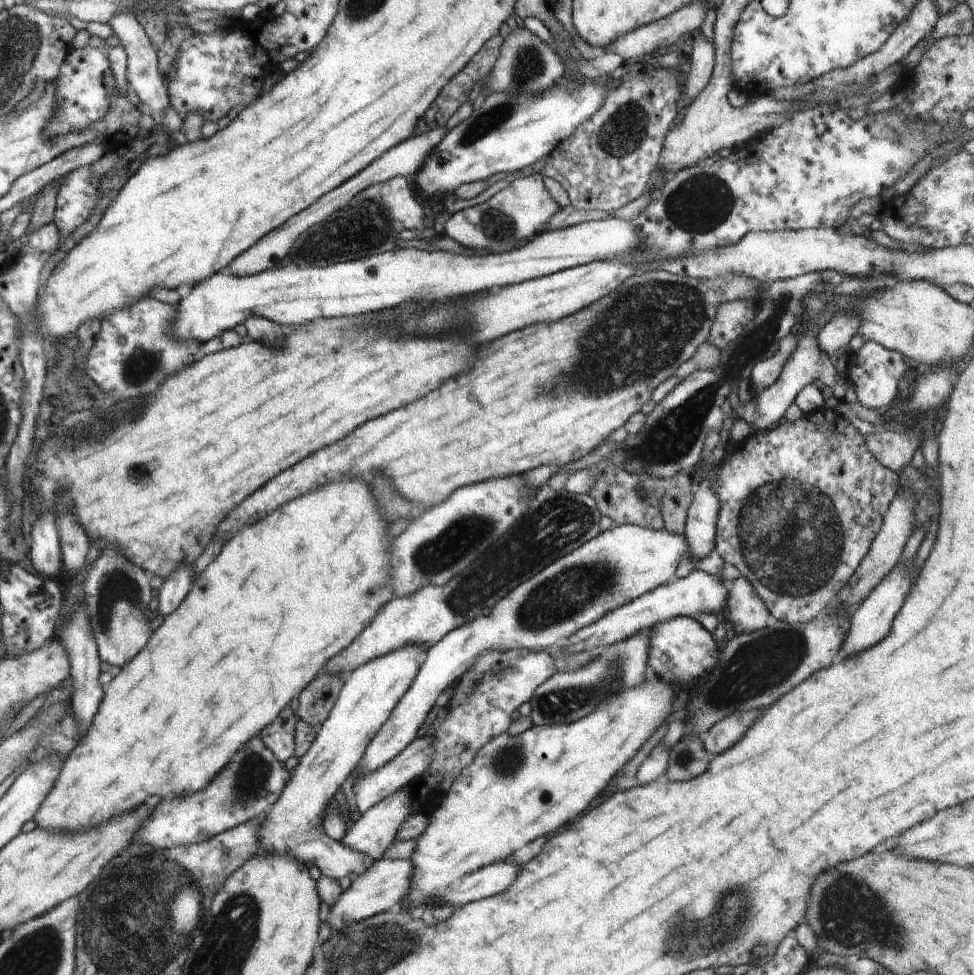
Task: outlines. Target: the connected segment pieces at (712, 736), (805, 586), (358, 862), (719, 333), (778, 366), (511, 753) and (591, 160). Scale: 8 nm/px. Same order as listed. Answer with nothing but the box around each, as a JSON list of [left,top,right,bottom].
[[700,708,766,757],[707,406,899,624],[258,646,426,881],[707,299,756,350],[749,334,798,392],[398,676,674,914],[541,67,684,212]]

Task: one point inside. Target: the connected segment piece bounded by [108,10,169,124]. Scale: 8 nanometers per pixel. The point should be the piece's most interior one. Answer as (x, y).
(142, 75)

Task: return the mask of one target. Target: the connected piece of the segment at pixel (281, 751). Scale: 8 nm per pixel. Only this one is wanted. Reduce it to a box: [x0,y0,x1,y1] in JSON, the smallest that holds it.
[258,706,299,763]

